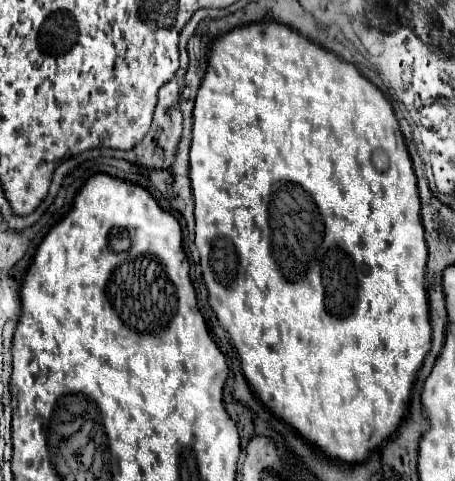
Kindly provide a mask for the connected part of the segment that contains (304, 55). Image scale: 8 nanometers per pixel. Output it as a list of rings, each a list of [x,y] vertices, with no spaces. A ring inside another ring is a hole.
[[[279,21],[247,23],[217,37],[209,47],[207,73],[193,109],[189,175],[197,221],[195,245],[201,253],[209,305],[235,345],[247,383],[277,417],[293,425],[305,439],[309,439],[309,443],[313,443],[313,447],[321,447],[325,455],[333,455],[333,459],[341,459],[345,463],[365,461],[367,455],[401,423],[415,373],[419,371],[431,343],[425,291],[427,243],[423,237],[419,191],[393,107],[385,95],[355,69],[355,65],[343,61],[289,25]],[[379,151],[387,155],[389,165],[385,171],[377,171],[373,165],[373,153]]]

